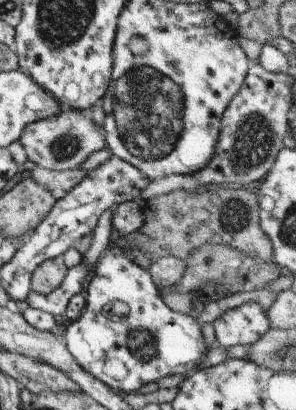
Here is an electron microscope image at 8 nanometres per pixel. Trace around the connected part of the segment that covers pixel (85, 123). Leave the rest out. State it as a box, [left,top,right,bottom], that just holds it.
[20,102,105,170]

